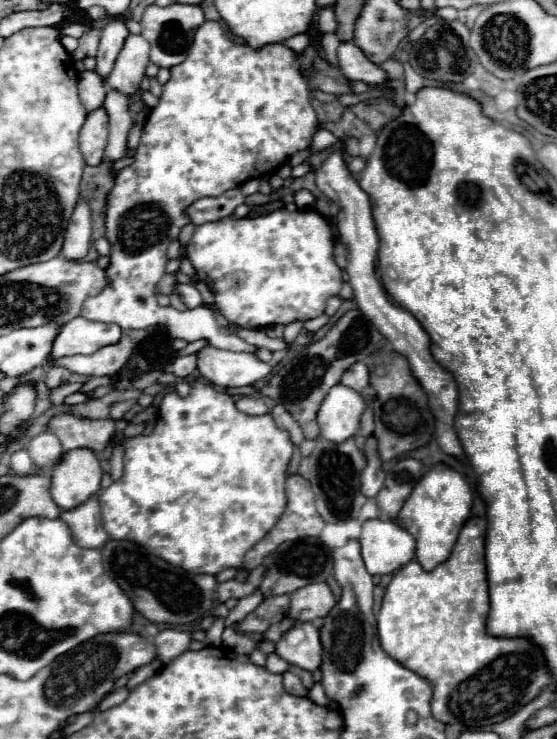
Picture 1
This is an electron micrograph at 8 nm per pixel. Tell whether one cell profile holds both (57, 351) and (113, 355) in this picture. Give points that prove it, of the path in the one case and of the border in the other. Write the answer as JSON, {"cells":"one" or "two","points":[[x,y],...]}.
{"cells":"two","points":[[56,360],[66,356],[94,354],[100,348],[120,343],[124,332]]}

